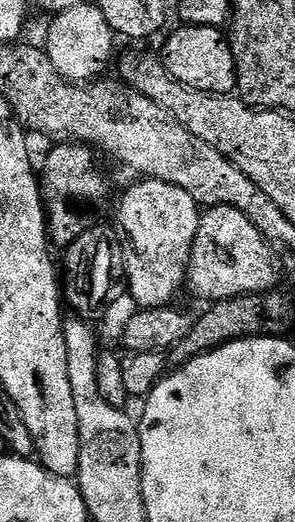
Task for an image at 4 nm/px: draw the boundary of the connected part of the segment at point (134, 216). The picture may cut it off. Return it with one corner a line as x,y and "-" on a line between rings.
142,179
137,182
122,198
117,198
118,225
116,232
122,242
122,258
126,260
126,280
128,293
134,296
135,306
144,309
157,309
160,305
171,304
181,289
186,285
186,269
190,266
190,252
196,239
200,206
198,202
175,185
163,181

